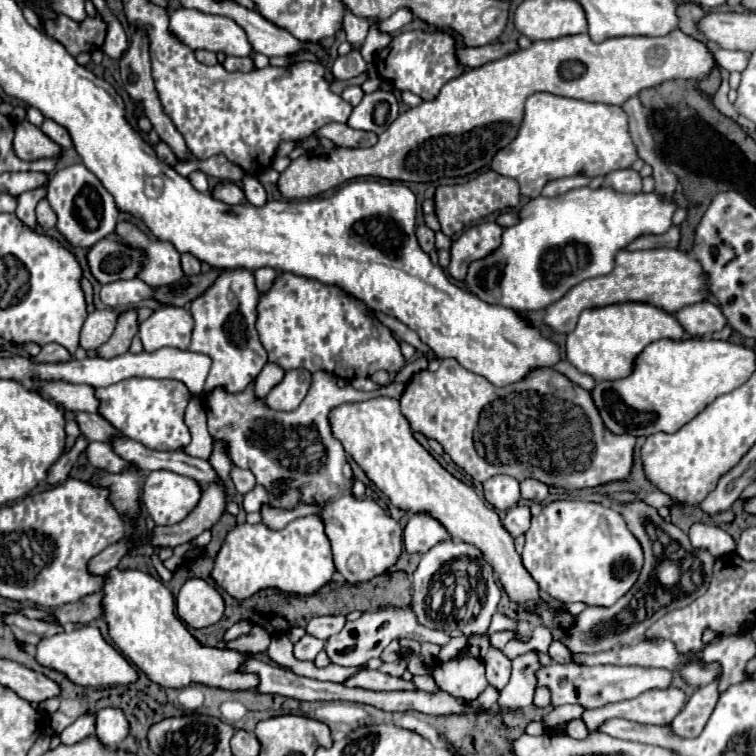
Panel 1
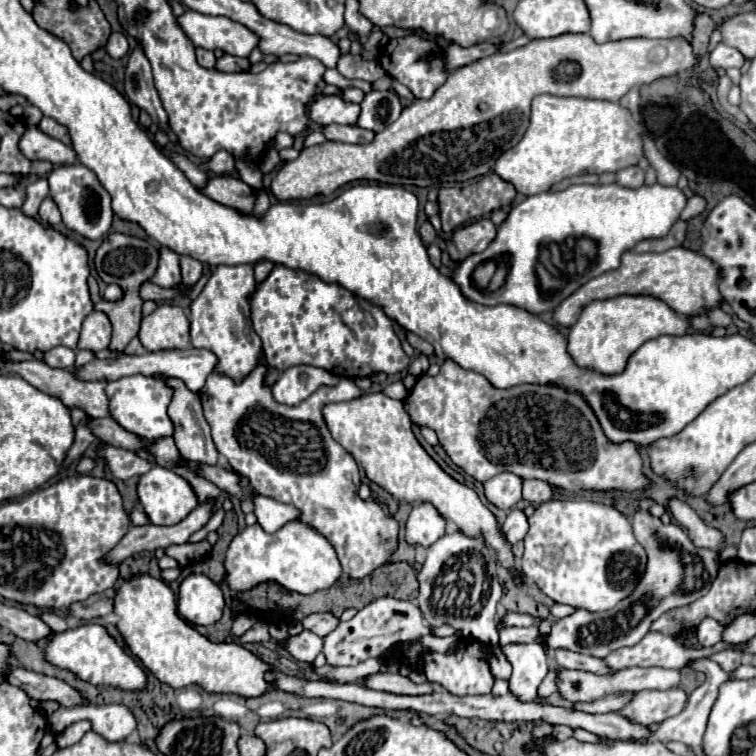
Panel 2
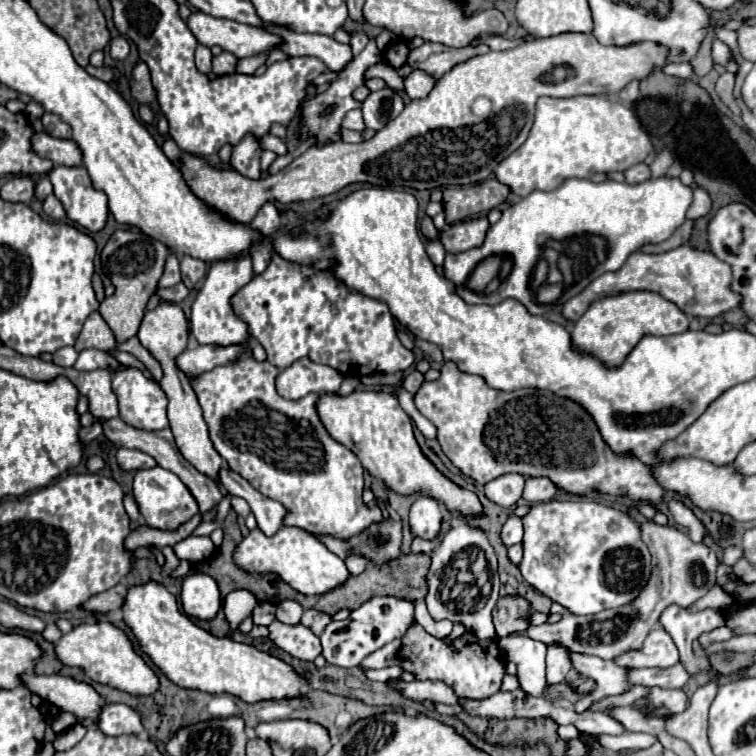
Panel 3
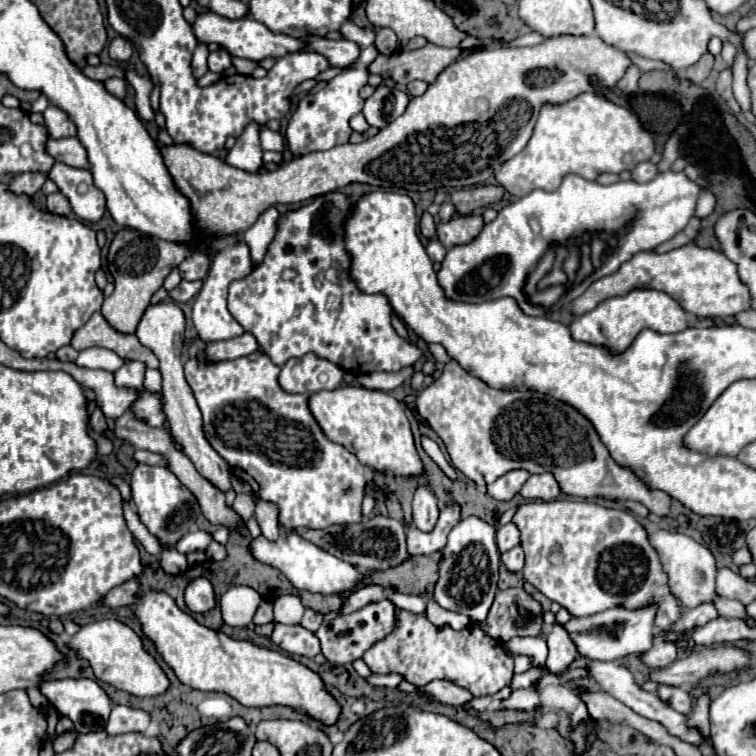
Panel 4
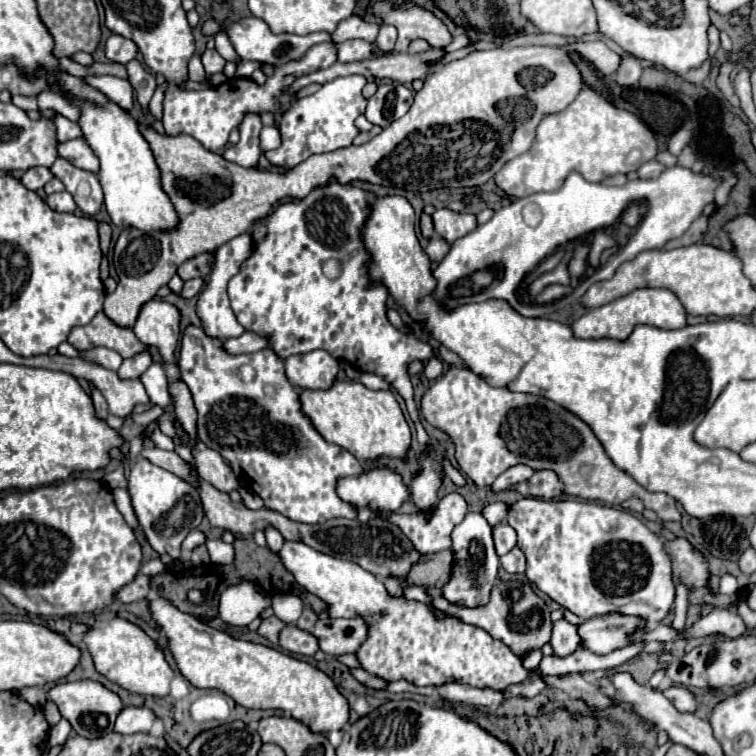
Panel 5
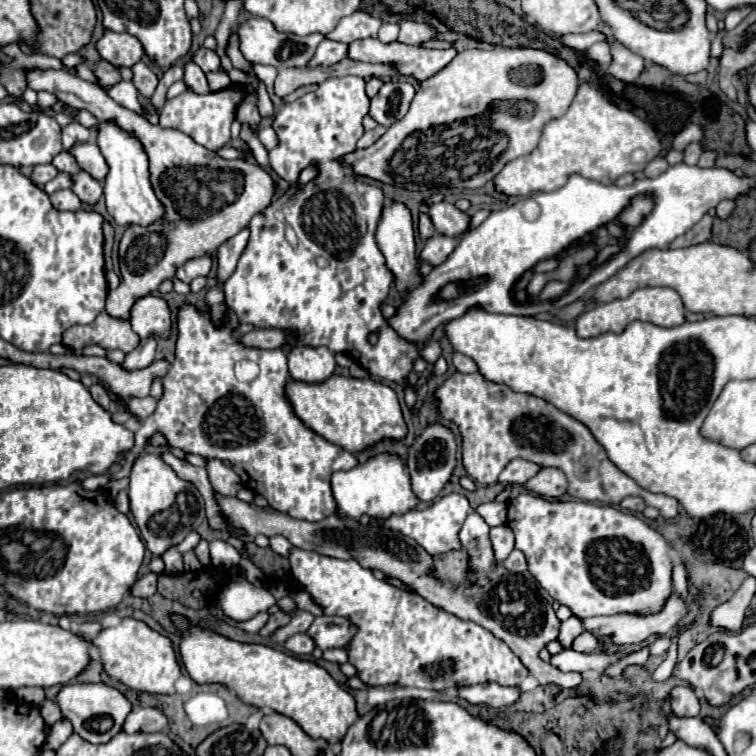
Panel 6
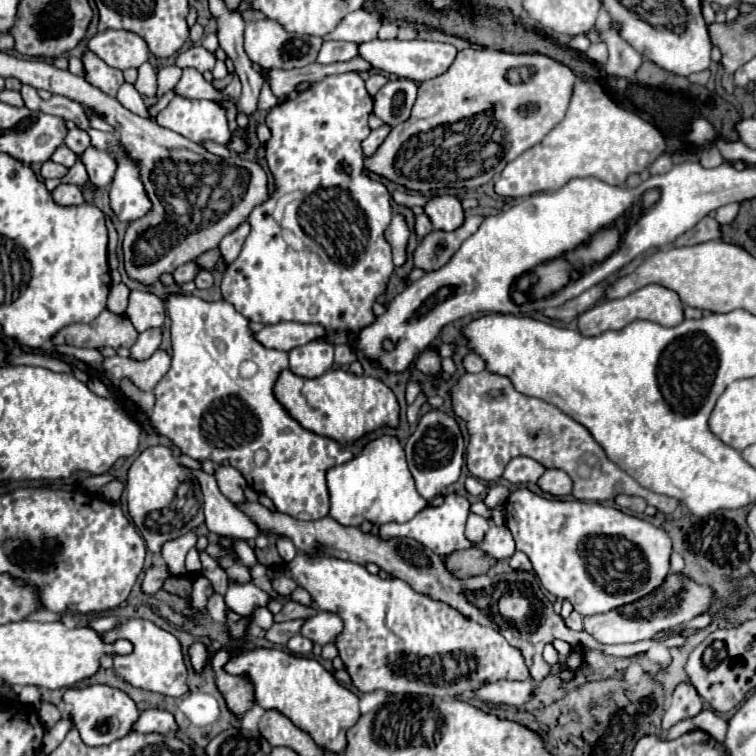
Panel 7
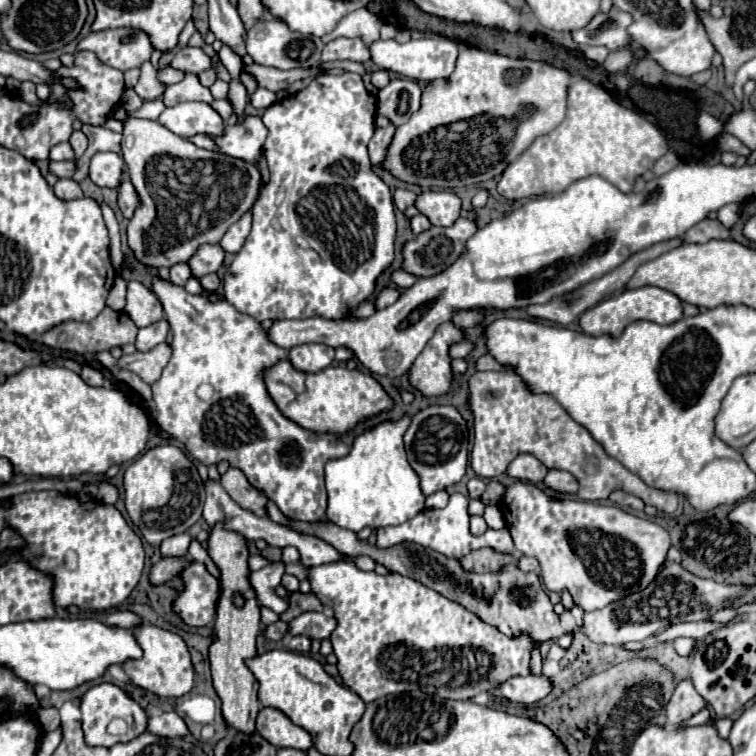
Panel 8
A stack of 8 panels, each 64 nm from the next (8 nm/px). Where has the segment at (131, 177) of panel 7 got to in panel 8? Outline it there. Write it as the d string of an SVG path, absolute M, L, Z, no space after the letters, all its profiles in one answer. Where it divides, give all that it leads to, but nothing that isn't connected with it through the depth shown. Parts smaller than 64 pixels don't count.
M124 176L122 184L118 188L118 204L120 204L122 214L130 220L132 214L134 214L134 210L136 210L136 206L138 206L138 196L136 196L134 186L132 186L132 182L130 182L128 176Z

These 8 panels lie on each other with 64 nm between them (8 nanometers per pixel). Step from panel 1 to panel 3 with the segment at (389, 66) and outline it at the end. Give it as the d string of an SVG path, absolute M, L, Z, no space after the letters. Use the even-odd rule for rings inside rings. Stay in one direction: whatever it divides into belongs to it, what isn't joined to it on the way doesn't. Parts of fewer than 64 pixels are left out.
M398 42L398 44L390 46L390 48L384 52L386 62L388 62L390 66L394 66L394 68L396 68L396 66L400 66L400 64L404 64L406 56L408 56L408 46L406 46L406 44L402 44L402 42ZM422 70L412 72L404 80L404 88L406 88L406 94L410 98L426 98L428 92L432 90L432 86L434 86L434 80L426 72L422 72Z

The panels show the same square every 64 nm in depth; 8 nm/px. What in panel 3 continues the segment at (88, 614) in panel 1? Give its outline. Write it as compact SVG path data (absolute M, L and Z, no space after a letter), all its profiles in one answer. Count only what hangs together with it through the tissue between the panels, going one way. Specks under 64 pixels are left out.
M118 584L118 586L110 588L110 590L100 592L100 594L96 594L94 598L90 598L90 600L84 604L84 608L94 610L94 612L102 612L102 614L104 614L104 612L112 612L112 610L118 610L118 608L124 606L126 594L128 594L128 586Z

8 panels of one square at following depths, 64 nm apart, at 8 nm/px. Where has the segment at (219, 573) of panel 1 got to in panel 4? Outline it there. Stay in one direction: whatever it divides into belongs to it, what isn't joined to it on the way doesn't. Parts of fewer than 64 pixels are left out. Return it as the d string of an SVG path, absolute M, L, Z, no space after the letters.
M282 532L278 542L268 542L264 536L260 536L260 538L252 540L250 552L260 562L278 568L298 590L308 590L312 594L324 594L324 596L326 594L340 594L342 596L340 614L352 614L352 612L364 608L366 604L380 602L384 598L384 588L376 586L376 582L366 582L360 586L360 582L364 582L364 578L366 578L366 574L362 570L328 554L326 550L322 550L318 546L306 542L298 534Z

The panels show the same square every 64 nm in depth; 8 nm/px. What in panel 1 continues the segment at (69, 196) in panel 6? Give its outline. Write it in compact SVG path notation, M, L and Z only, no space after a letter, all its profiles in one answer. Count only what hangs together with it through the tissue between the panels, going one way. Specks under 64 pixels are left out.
M42 198L36 206L36 218L38 218L38 224L42 226L42 230L50 230L56 226L56 212L52 210L52 206L48 204L46 198Z

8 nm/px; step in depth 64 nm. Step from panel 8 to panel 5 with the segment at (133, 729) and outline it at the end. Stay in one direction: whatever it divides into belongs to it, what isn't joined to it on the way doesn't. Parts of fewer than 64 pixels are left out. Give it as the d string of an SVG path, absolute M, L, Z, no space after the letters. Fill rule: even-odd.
M94 680L56 684L50 690L50 700L58 706L62 718L66 718L72 724L74 732L84 738L102 738L102 736L110 734L112 726L116 722L116 714L120 714L120 710L124 710L124 702L120 700L120 696ZM100 716L104 716L108 720L106 728L100 728Z

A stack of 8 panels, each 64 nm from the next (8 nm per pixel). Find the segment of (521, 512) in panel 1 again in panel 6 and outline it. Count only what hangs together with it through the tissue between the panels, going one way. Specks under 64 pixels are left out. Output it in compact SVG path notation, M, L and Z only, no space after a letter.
M502 524L490 530L490 542L492 542L492 550L494 550L494 558L498 562L506 560L510 556L510 552L514 550L514 534L512 530Z

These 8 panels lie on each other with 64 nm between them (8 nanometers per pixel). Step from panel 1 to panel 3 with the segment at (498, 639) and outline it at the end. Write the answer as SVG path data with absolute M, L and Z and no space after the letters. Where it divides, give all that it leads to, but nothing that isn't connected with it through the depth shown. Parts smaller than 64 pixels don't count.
M644 522L640 526L640 530L642 530L642 540L650 548L654 570L652 570L652 576L650 576L646 588L634 602L630 602L626 606L602 610L592 616L576 616L576 614L564 612L564 616L558 624L532 626L530 630L518 632L518 634L526 634L544 644L560 642L562 646L566 646L572 652L598 656L602 660L614 660L630 650L640 650L644 646L646 636L650 634L652 628L656 628L658 616L668 604L678 604L682 608L690 608L692 602L696 602L704 594L708 594L708 590L716 584L718 560L716 560L714 550L710 550L704 544L692 542L688 534L684 534L676 528L670 528L670 526Z

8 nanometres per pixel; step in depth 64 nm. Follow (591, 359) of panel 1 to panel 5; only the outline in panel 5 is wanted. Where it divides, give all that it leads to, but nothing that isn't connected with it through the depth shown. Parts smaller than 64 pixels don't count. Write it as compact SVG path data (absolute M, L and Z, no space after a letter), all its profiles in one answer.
M640 288L630 292L628 296L616 298L604 306L588 310L572 324L572 332L576 338L618 338L624 340L636 324L648 324L664 330L676 330L686 324L686 310L674 292L666 288Z

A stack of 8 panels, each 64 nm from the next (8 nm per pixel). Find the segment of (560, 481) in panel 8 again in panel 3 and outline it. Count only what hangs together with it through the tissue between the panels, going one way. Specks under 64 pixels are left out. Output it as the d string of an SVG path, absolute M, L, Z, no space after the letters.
M526 478L522 498L528 502L548 502L556 496L558 488L550 478Z

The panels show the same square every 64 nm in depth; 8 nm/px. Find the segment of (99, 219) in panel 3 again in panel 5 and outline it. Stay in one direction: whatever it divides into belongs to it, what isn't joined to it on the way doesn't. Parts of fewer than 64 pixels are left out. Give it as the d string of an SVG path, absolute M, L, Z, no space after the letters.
M56 158L56 162L52 164L50 168L54 172L56 178L60 178L66 186L66 190L74 196L78 208L88 214L88 216L94 216L100 206L102 206L102 186L96 184L96 176L92 172L86 172L86 170L80 170L76 166L72 166L72 162L68 162L66 158Z

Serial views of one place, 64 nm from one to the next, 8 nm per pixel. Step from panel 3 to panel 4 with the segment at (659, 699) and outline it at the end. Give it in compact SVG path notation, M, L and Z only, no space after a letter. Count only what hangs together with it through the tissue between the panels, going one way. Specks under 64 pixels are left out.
M658 686L658 696L668 702L676 712L690 714L692 712L692 698L688 690L676 688L676 686Z

